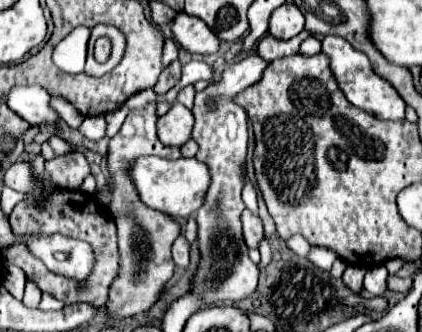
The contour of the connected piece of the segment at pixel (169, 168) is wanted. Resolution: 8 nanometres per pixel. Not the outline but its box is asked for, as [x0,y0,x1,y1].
[131,157,211,217]

